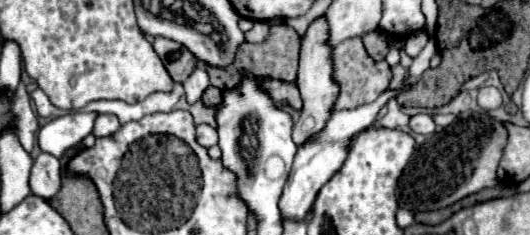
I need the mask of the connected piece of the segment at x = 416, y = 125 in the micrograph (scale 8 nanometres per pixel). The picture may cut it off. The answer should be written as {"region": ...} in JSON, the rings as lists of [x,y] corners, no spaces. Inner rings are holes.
{"region":[[[415,115],[411,117],[409,121],[409,127],[415,131],[415,133],[433,133],[435,131],[435,121],[431,115]]]}

